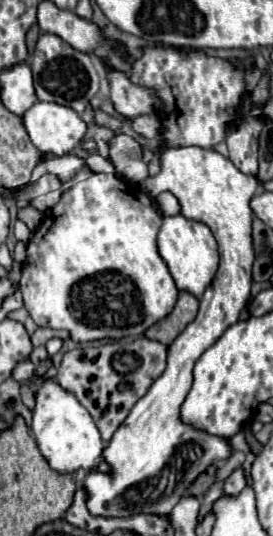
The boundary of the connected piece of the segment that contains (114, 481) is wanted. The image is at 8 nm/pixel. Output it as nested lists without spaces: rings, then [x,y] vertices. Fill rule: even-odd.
[[[161,139],[159,157],[161,171],[157,177],[149,177],[149,181],[141,183],[143,191],[149,197],[157,197],[161,191],[171,191],[179,199],[181,213],[187,219],[209,225],[219,243],[221,263],[213,283],[201,297],[197,317],[171,343],[167,369],[135,403],[127,419],[103,449],[101,457],[109,465],[109,471],[103,473],[93,469],[87,471],[83,479],[89,513],[97,517],[129,517],[135,513],[169,515],[169,511],[187,493],[187,487],[199,473],[203,473],[213,461],[227,459],[231,455],[231,445],[227,439],[213,437],[205,431],[181,423],[179,407],[193,383],[195,361],[225,333],[227,327],[237,323],[241,309],[249,301],[251,265],[255,259],[251,243],[253,211],[249,207],[249,199],[257,191],[257,179],[253,175],[241,173],[215,149],[193,145],[171,147],[165,139]]]

